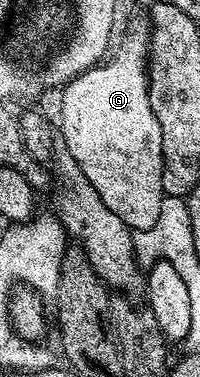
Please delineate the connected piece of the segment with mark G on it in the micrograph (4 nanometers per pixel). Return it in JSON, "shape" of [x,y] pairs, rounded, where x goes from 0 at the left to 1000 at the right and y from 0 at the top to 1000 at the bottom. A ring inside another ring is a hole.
{"shape":[[[725,80],[650,82],[630,93],[630,106],[595,119],[590,138],[535,167],[510,162],[450,178],[420,194],[380,202],[375,210],[355,210],[300,241],[300,249],[310,249],[310,347],[300,337],[300,363],[330,377],[340,406],[360,406],[360,416],[380,416],[380,438],[400,438],[400,448],[420,448],[420,469],[440,469],[440,480],[460,480],[480,512],[500,512],[500,533],[520,533],[520,544],[540,544],[540,554],[560,554],[560,565],[580,565],[580,576],[600,576],[600,586],[620,586],[620,597],[640,597],[670,613],[715,613],[760,597],[780,597],[780,586],[800,576],[800,544],[820,525],[810,512],[810,366],[800,363],[800,321],[780,321],[780,310],[750,286],[740,236],[730,233],[735,207],[735,85]]]}

